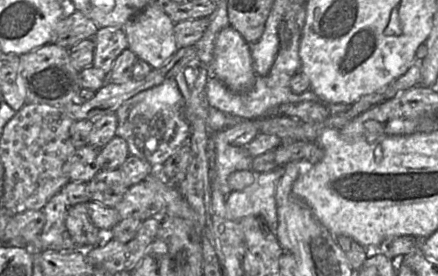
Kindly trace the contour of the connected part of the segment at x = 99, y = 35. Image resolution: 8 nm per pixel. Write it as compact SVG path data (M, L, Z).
M99 28L93 37L95 43L92 66L110 73L112 65L119 54L128 48L126 34L122 28Z

